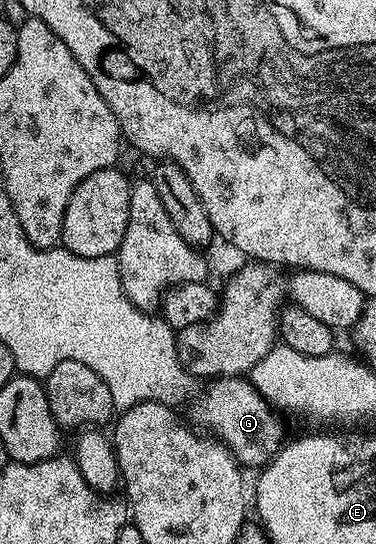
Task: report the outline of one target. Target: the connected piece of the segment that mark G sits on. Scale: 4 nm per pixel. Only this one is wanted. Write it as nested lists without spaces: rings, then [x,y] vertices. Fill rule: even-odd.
[[[225,376],[212,379],[208,384],[211,385],[208,386],[207,392],[201,393],[199,397],[196,395],[190,401],[190,419],[214,439],[223,441],[227,449],[235,455],[235,461],[244,469],[262,469],[279,453],[285,443],[283,424],[279,421],[280,413],[268,404],[267,399],[251,384],[250,379]]]

